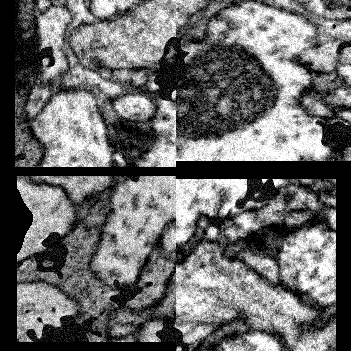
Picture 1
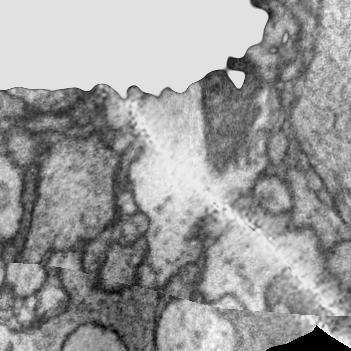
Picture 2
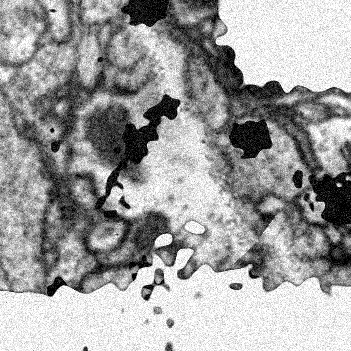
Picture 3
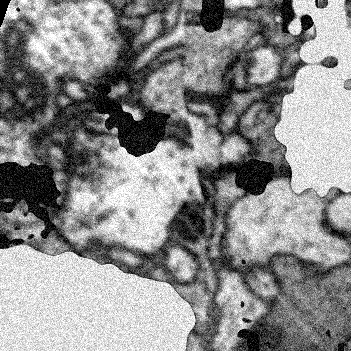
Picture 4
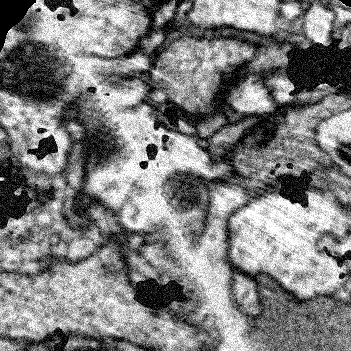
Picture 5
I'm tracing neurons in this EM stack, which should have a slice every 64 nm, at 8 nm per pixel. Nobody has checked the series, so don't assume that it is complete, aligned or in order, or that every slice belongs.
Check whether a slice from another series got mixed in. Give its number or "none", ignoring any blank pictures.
none

